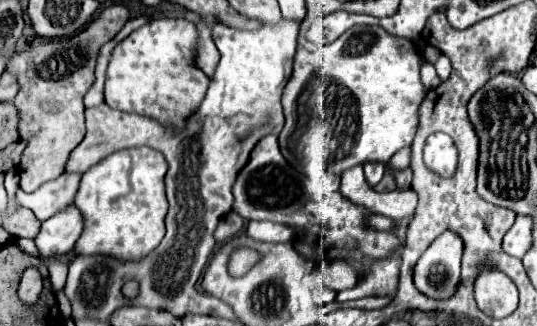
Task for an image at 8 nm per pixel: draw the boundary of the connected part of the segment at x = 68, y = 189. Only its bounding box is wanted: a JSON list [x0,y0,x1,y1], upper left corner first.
[16,172,80,222]

